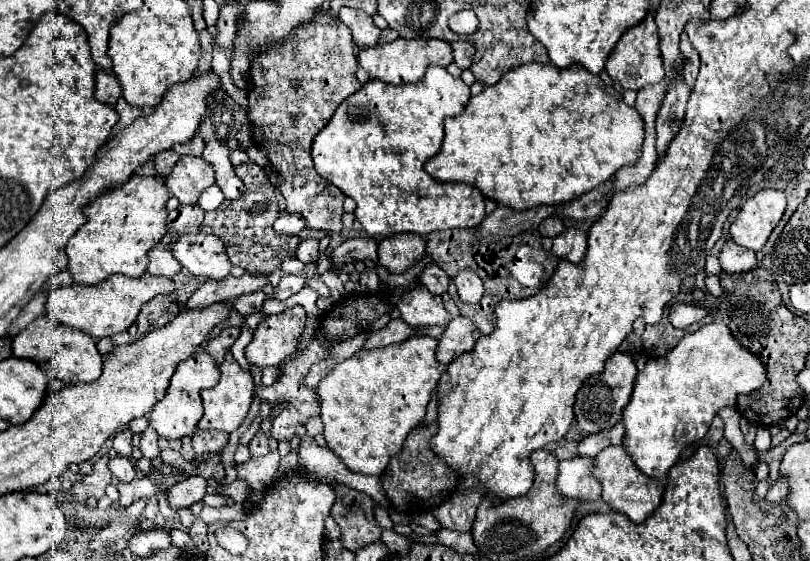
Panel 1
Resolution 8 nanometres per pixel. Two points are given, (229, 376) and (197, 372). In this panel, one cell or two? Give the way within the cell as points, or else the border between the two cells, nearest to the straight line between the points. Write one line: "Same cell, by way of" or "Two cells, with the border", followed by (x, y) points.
Two cells, with the border (198, 429), (198, 424), (204, 417), (204, 405), (200, 392), (203, 389), (213, 388), (218, 383), (220, 379), (219, 365)

